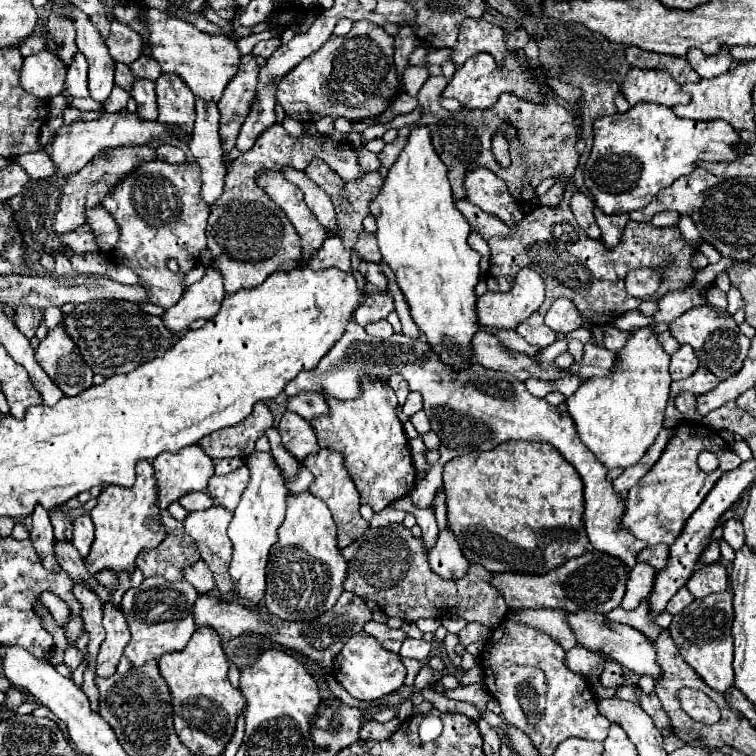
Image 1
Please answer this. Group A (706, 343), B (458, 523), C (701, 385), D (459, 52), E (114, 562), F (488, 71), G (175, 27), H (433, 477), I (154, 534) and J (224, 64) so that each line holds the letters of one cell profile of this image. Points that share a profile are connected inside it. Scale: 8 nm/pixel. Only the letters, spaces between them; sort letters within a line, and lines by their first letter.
A
B
C
D
E I
F
G J
H

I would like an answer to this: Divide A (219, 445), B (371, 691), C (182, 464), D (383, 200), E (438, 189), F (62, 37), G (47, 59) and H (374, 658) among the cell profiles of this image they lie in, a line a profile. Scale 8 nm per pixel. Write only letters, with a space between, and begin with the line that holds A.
A
B H
C
D E
F
G

